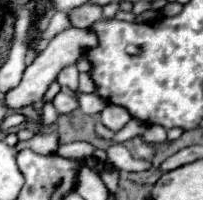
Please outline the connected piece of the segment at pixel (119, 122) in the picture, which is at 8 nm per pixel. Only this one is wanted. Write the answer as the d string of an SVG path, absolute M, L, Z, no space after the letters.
M108 103L106 109L102 111L102 125L108 127L110 131L120 131L130 119L132 117L124 107L118 107L118 105L112 105L112 103Z

